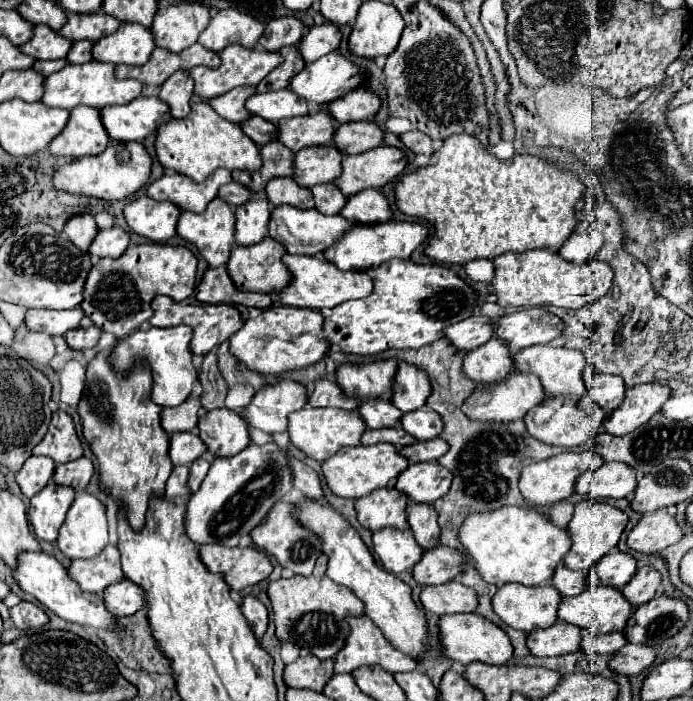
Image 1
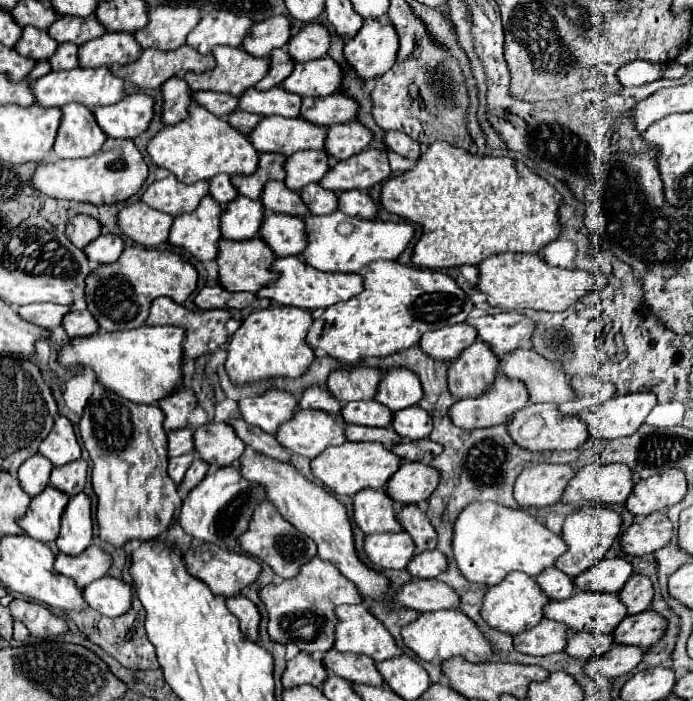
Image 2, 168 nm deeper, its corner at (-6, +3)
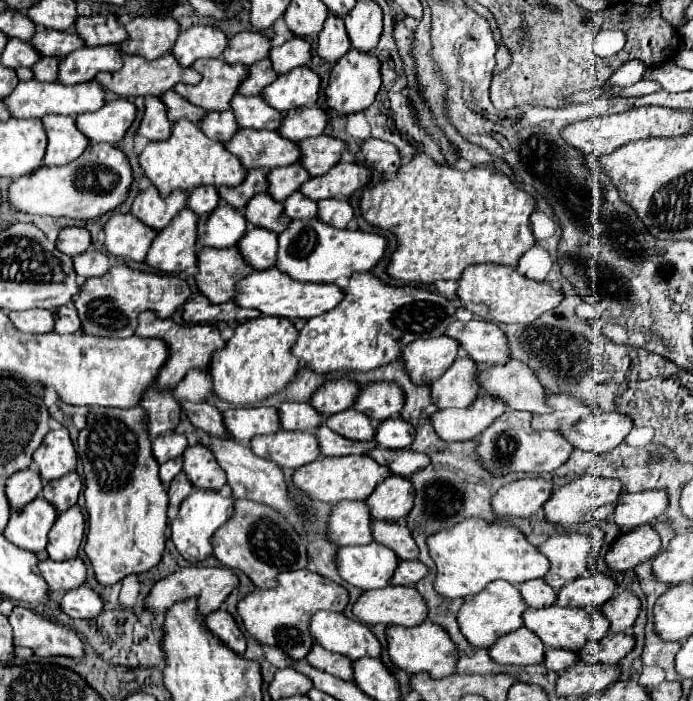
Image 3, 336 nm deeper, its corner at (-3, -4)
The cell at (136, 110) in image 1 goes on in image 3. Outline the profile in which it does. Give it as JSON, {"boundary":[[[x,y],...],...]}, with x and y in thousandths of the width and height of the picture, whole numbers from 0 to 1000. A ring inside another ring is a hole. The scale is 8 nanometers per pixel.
{"boundary":[[[179,140],[153,146],[144,157],[110,165],[110,183],[130,203],[167,205],[196,168],[196,151]]]}

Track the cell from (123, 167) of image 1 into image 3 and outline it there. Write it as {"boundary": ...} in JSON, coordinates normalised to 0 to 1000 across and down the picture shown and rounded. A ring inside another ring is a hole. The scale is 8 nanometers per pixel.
{"boundary":[[[130,205],[121,220],[95,237],[61,237],[46,248],[17,257],[12,268],[12,291],[26,302],[130,314],[173,294],[190,262],[185,225],[162,205]]]}

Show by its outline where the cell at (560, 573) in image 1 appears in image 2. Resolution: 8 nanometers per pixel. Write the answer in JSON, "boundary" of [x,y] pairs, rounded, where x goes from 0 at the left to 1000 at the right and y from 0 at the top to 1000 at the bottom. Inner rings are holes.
{"boundary":[[[792,809],[786,812],[778,823],[775,832],[781,835],[781,840],[792,849],[792,854],[807,857],[807,854],[818,854],[824,852],[824,846],[830,843],[830,832],[827,823],[821,823],[818,817],[807,815],[804,809]]]}

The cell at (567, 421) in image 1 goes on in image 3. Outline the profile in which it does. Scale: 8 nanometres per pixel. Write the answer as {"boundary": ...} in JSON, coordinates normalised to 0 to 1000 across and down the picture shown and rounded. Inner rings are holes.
{"boundary":[[[733,585],[724,593],[719,593],[690,625],[687,648],[698,665],[701,673],[710,679],[727,679],[736,673],[799,673],[808,668],[823,645],[828,642],[802,613],[785,613],[773,616],[765,611],[765,596],[768,591],[762,588],[747,588],[747,585]]]}

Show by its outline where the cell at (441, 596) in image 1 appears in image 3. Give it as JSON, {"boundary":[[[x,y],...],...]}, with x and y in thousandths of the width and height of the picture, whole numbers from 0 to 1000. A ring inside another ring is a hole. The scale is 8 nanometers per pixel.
{"boundary":[[[557,836],[525,845],[511,867],[511,879],[525,890],[603,893],[615,884],[615,862],[597,836]]]}

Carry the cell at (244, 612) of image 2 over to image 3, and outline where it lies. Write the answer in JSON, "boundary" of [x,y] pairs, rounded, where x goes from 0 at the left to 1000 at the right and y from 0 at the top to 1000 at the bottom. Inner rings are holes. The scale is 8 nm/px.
{"boundary":[[[312,870],[306,876],[300,876],[294,882],[294,893],[332,927],[338,927],[341,933],[352,933],[355,927],[355,913],[346,902],[346,896],[341,893],[338,882],[326,873],[326,870]]]}

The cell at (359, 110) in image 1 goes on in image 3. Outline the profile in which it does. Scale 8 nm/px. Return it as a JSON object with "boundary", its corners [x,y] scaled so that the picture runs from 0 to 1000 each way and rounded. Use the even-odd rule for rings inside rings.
{"boundary":[[[427,154],[410,163],[410,171],[401,183],[401,191],[413,200],[433,203],[447,194],[462,194],[470,185],[473,165],[465,154]]]}

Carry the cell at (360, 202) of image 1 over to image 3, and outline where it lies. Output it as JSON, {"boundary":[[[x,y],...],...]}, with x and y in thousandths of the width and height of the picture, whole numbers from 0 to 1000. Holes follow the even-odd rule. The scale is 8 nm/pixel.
{"boundary":[[[459,285],[459,314],[468,314],[468,320],[476,320],[482,325],[499,325],[508,308],[508,294],[499,285]]]}

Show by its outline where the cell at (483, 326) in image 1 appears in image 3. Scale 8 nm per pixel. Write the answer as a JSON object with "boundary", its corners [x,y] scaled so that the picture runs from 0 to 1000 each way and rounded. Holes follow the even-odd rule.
{"boundary":[[[632,479],[618,485],[597,485],[595,491],[580,496],[577,511],[592,542],[609,551],[632,542],[644,531],[644,525],[652,522],[658,508],[661,491],[655,485],[646,485],[646,479]]]}

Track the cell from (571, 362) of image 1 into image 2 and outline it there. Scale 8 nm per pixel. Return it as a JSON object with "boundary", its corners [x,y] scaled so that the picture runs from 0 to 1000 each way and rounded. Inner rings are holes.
{"boundary":[[[755,495],[743,504],[723,506],[723,532],[734,541],[752,541],[760,546],[769,575],[812,575],[830,569],[821,535],[807,515],[795,515],[775,501]]]}

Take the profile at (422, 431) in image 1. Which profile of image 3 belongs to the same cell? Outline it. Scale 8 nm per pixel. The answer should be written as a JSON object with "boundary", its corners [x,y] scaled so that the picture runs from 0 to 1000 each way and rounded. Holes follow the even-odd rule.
{"boundary":[[[560,596],[543,608],[543,633],[563,642],[589,639],[595,633],[595,611],[589,611],[589,602],[574,596]]]}

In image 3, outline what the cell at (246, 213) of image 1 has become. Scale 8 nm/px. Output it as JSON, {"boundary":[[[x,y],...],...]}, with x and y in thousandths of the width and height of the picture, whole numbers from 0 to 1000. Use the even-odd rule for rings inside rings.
{"boundary":[[[320,291],[306,300],[294,322],[291,314],[286,317],[283,345],[303,354],[335,354],[343,348],[355,325],[358,320],[352,320],[352,308],[346,308],[338,297],[329,297],[329,291]]]}

